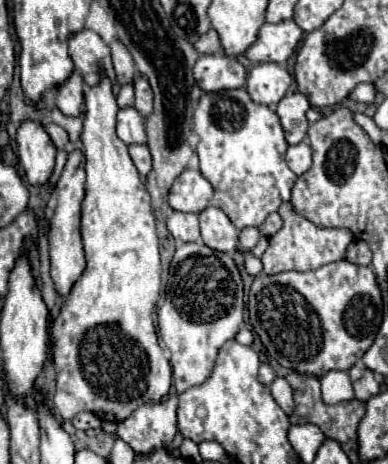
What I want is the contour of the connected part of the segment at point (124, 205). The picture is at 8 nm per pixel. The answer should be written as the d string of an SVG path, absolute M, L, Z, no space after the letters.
M102 74L100 82L92 88L88 88L88 92L84 94L84 106L86 106L86 114L84 114L84 128L82 128L82 144L84 150L82 154L86 156L86 196L82 200L82 242L84 242L84 252L86 252L86 270L84 274L78 278L78 282L74 284L70 296L66 298L64 306L60 308L60 316L56 318L54 326L52 326L52 342L54 342L54 368L56 368L56 396L54 396L54 406L60 412L60 416L64 420L72 420L76 414L80 412L94 412L100 420L110 420L110 422L120 422L124 418L128 418L140 404L144 404L146 400L162 400L172 384L172 368L160 348L158 342L158 334L154 328L154 320L152 320L152 312L154 306L160 298L163 284L161 279L162 266L160 266L160 252L158 252L158 236L156 236L156 220L154 214L150 210L150 194L146 192L144 182L140 180L136 166L132 164L132 158L128 154L128 146L116 136L116 114L118 114L118 104L116 104L116 96L112 92L112 80Z

